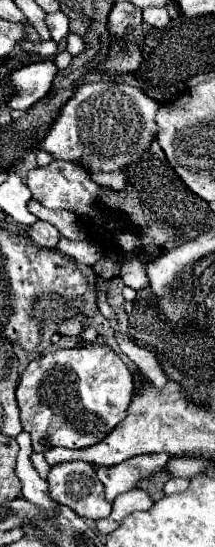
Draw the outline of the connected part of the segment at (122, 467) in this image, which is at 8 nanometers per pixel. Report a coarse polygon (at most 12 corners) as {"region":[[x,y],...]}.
{"region":[[166,453],[136,455],[114,467],[94,467],[114,499],[166,469]]}

